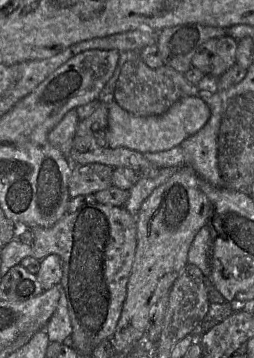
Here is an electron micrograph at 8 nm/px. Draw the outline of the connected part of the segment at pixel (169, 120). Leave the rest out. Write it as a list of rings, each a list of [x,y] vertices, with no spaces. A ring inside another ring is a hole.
[[[200,96],[181,98],[162,115],[140,117],[122,109],[114,100],[108,102],[108,148],[128,148],[140,153],[162,152],[179,146],[208,122],[211,112]]]

